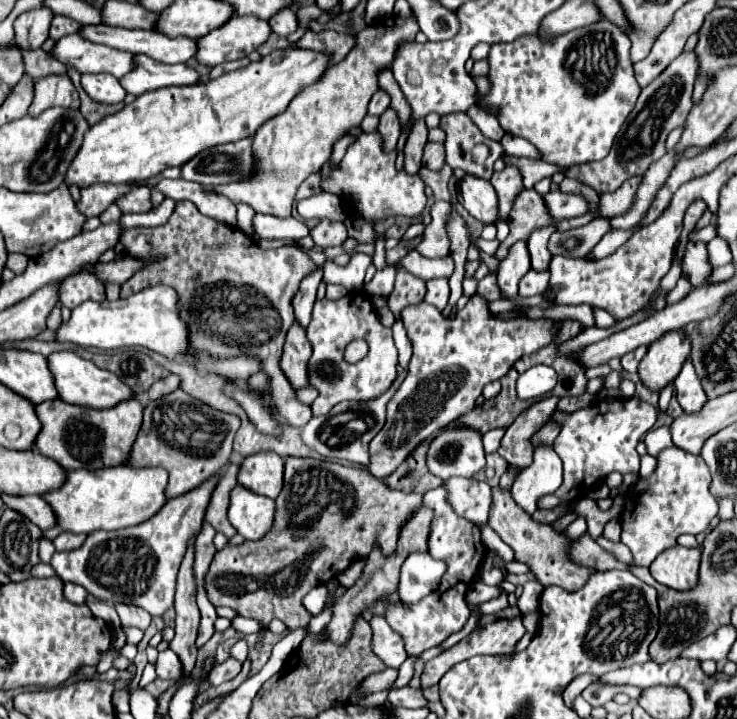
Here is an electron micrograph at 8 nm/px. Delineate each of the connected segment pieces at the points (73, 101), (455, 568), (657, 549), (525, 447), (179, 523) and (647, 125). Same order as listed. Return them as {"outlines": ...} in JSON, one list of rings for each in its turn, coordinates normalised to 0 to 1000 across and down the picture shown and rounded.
{"outlines":[[[[60,107],[46,115],[46,138],[38,149],[41,163],[52,163],[57,154],[68,149],[87,149],[87,152],[109,152],[109,135],[100,124],[95,107]]],[[[602,677],[581,683],[575,688],[575,702],[589,711],[586,739],[581,747],[581,769],[586,769],[589,777],[602,777],[602,783],[608,789],[605,789],[602,805],[594,814],[594,822],[589,822],[586,828],[570,833],[562,841],[551,841],[543,836],[532,839],[529,833],[524,839],[521,858],[524,858],[526,869],[548,889],[554,911],[564,911],[564,908],[573,908],[583,900],[594,900],[608,883],[627,875],[627,869],[638,858],[638,844],[630,830],[632,830],[632,822],[640,814],[640,808],[643,808],[643,803],[659,775],[659,761],[654,758],[651,736],[643,727],[611,713]]],[[[913,620],[893,633],[893,650],[882,663],[868,665],[864,680],[853,683],[852,697],[841,716],[844,755],[855,761],[860,786],[882,789],[882,783],[904,764],[917,761],[917,750],[928,741],[947,744],[974,713],[974,700],[963,686],[963,655],[953,636],[934,633]]],[[[738,552],[727,558],[722,566],[703,577],[700,586],[689,594],[676,630],[697,650],[719,650],[722,644],[722,619],[719,608],[744,586],[749,572],[754,569],[760,552]]],[[[296,661],[228,700],[206,722],[187,733],[163,739],[125,739],[111,761],[73,769],[68,786],[84,808],[111,814],[122,828],[144,839],[179,839],[198,847],[204,855],[220,855],[236,841],[239,800],[252,772],[255,752],[271,739],[277,711],[282,705]]],[[[925,74],[920,76],[896,107],[890,107],[879,121],[868,127],[866,143],[852,160],[847,177],[841,179],[841,188],[836,188],[836,199],[830,202],[830,210],[809,227],[790,227],[776,229],[765,238],[768,246],[784,249],[787,255],[803,260],[811,271],[836,266],[847,252],[852,252],[860,243],[874,243],[885,224],[898,221],[904,216],[904,191],[912,179],[925,177],[934,154],[939,152],[939,121],[944,113],[944,76],[942,74]]]]}

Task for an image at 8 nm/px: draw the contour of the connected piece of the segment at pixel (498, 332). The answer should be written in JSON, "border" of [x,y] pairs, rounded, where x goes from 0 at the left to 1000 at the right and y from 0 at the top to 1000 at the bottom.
{"border":[[[643,408],[638,410],[632,427],[627,433],[619,433],[616,441],[602,441],[597,431],[575,419],[564,424],[554,424],[548,433],[543,433],[545,449],[554,449],[554,471],[559,474],[562,494],[554,508],[554,522],[537,541],[535,552],[526,558],[524,566],[524,588],[518,599],[505,611],[502,616],[502,647],[499,655],[516,666],[526,663],[548,638],[586,602],[597,599],[602,591],[619,586],[630,574],[640,572],[646,563],[646,555],[651,552],[657,535],[665,530],[678,527],[687,522],[700,505],[700,499],[708,499],[711,494],[722,494],[722,488],[730,488],[733,483],[741,483],[754,471],[754,455],[760,455],[760,444],[746,444],[746,441],[733,441],[733,444],[719,444],[711,438],[714,427],[700,427],[697,435],[703,441],[697,444],[678,444],[662,430],[662,419]]]}

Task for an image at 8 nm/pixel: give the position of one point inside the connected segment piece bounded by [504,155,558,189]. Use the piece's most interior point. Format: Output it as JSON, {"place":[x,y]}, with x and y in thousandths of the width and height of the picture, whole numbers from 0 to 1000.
{"place":[722,236]}

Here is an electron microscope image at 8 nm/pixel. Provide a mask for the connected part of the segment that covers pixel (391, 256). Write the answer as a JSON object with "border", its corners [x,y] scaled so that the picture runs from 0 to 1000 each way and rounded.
{"border":[[[567,327],[567,330],[562,330],[562,332],[545,332],[535,346],[524,349],[524,363],[526,363],[526,369],[535,369],[537,363],[543,363],[543,360],[554,352],[554,344],[551,344],[551,341],[567,341],[570,335],[573,335],[573,327]]]}

